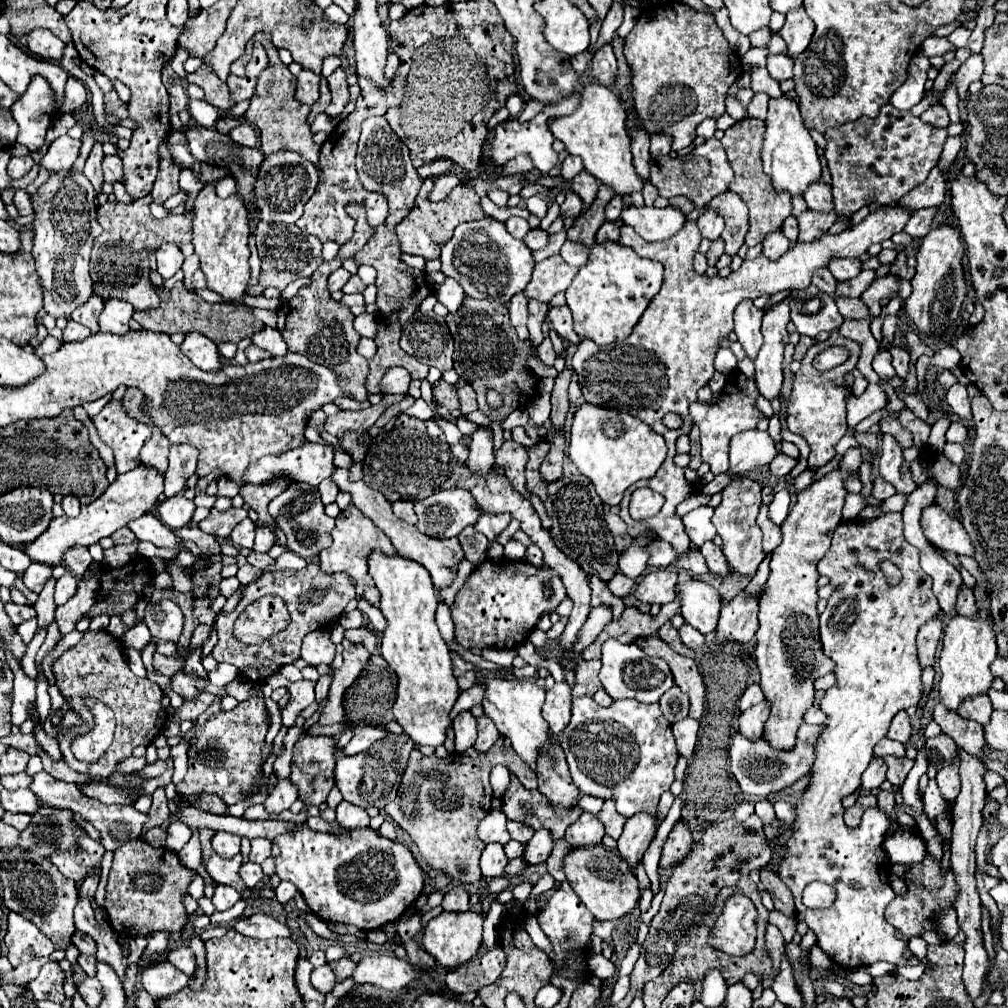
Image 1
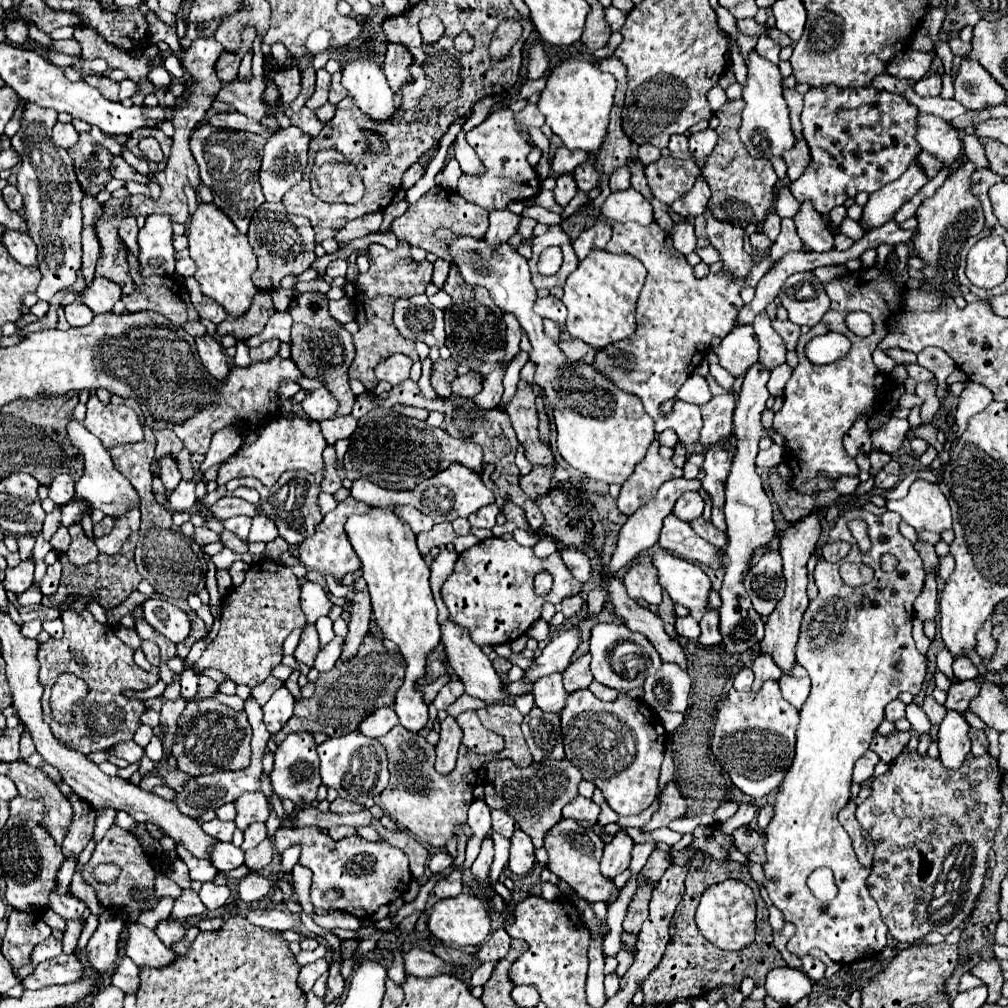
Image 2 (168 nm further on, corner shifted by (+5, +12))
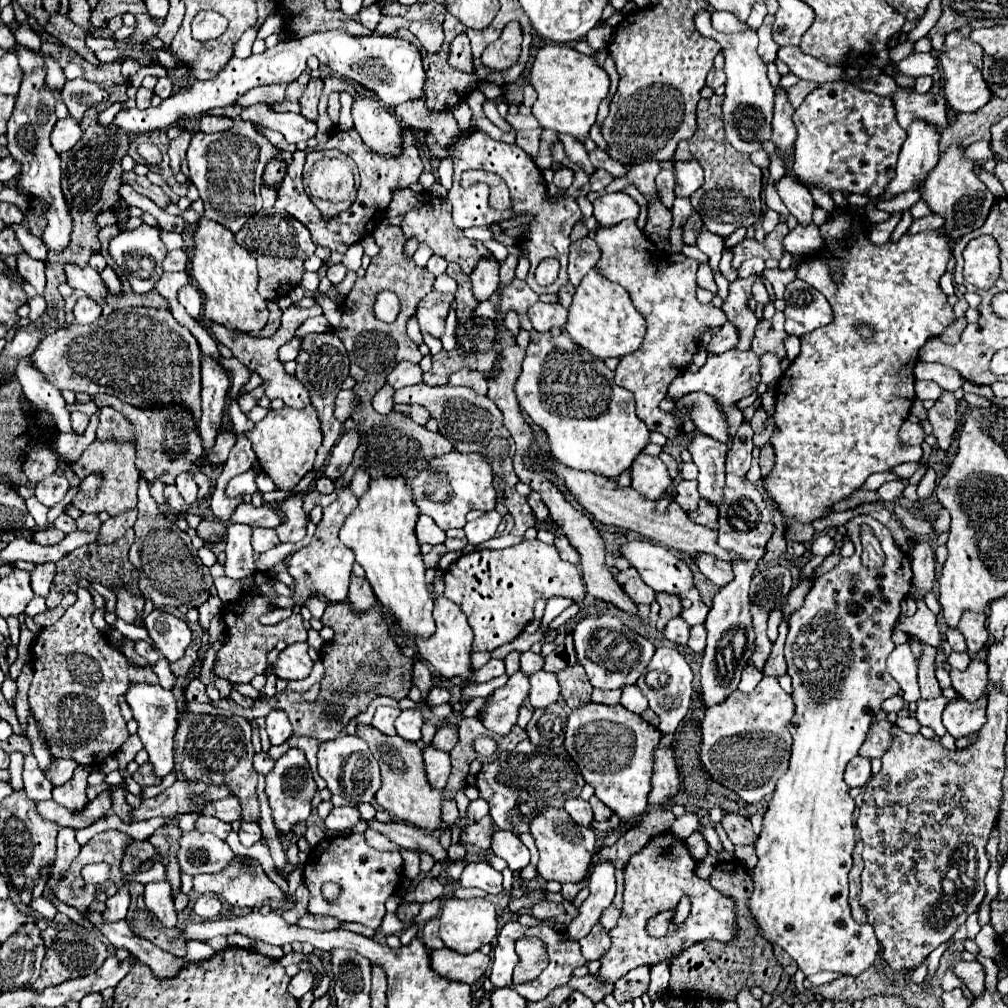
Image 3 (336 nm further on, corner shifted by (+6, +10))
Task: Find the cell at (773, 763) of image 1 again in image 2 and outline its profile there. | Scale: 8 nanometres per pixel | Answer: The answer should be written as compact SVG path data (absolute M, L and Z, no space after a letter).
M767 680L757 694L731 688L727 698L717 706L717 722L709 746L733 784L753 800L759 800L785 778L795 756L797 724L799 712L783 700L777 680Z

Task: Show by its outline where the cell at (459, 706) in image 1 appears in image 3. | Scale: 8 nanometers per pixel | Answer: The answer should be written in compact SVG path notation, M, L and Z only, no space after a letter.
M432 688L426 696L426 702L430 706L438 706L438 704L446 704L450 700L450 692L446 688Z

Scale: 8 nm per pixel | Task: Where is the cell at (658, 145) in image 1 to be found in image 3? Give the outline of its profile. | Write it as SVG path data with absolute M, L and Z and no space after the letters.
M652 160L652 162L636 164L624 176L614 178L612 186L598 192L590 192L587 198L590 202L593 202L594 198L598 198L598 196L616 192L616 190L624 190L626 186L632 184L632 186L636 186L640 190L640 194L646 198L646 202L654 202L654 200L658 200L656 198L656 184L654 184L654 178L656 178L658 172L660 172L660 162Z

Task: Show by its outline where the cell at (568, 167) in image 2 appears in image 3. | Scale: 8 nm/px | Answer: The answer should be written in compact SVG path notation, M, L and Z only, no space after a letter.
M558 134L558 140L564 144L566 154L568 154L568 158L570 158L574 164L578 164L588 176L594 174L596 168L590 164L590 160L588 160L588 152L586 152L584 144L582 144L578 138L568 138L568 134Z

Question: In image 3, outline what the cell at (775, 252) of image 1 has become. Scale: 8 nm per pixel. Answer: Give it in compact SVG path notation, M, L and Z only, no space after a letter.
M766 210L764 212L764 216L762 216L762 228L766 230L766 232L772 232L774 228L776 228L776 224L780 222L780 216L778 216L778 212L774 212L774 210Z

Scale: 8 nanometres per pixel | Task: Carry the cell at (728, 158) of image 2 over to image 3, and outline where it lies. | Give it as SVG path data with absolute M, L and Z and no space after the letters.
M712 96L708 100L700 100L696 108L696 134L690 140L680 142L676 150L676 160L682 158L696 158L704 168L704 184L696 190L690 200L692 208L700 214L704 228L718 234L728 236L740 226L752 226L762 216L762 170L750 162L748 154L740 154L732 150L730 142L724 136L724 122L722 122L722 96Z

